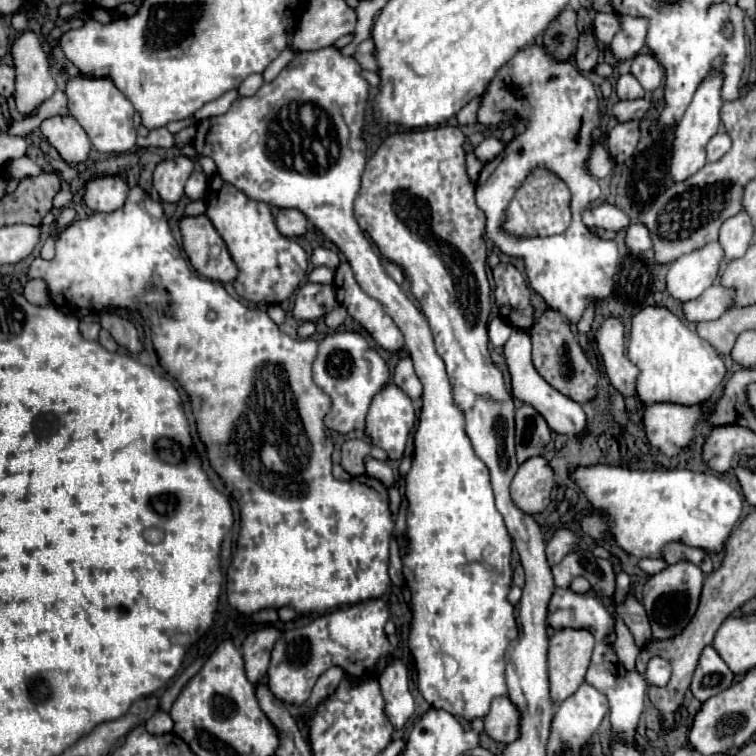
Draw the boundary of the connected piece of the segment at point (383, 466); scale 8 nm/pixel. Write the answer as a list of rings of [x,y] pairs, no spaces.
[[[371,455],[365,457],[365,473],[367,473],[369,477],[379,479],[385,487],[389,487],[389,485],[395,481],[391,467],[389,467],[385,461],[377,461],[377,459],[371,457]]]

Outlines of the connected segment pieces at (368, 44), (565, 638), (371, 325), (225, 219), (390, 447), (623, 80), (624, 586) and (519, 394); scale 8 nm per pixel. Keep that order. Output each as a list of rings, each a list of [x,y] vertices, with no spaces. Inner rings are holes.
[[[371,39],[359,43],[357,51],[355,51],[355,59],[359,61],[359,65],[363,65],[363,69],[377,73],[379,71],[379,63],[375,57],[375,43]]]
[[[565,627],[557,631],[549,639],[549,653],[547,653],[547,665],[549,665],[549,683],[551,683],[551,697],[555,697],[555,705],[565,701],[569,695],[573,695],[579,685],[585,681],[585,673],[591,665],[595,639],[593,633],[587,629],[573,629]]]
[[[343,261],[337,271],[337,297],[339,303],[347,309],[347,313],[359,321],[371,335],[373,339],[387,351],[399,351],[403,347],[403,335],[395,321],[385,313],[383,305],[367,295],[355,281],[351,267],[347,261]],[[341,287],[343,287],[343,299],[341,299]]]
[[[219,175],[209,179],[203,201],[207,205],[207,217],[223,237],[233,261],[239,267],[239,277],[233,285],[243,299],[259,305],[281,303],[305,281],[309,257],[297,241],[287,241],[279,233],[267,203],[249,199],[233,185],[221,181]]]
[[[395,383],[385,385],[381,393],[373,397],[365,433],[377,447],[387,451],[389,459],[401,459],[413,425],[415,407],[411,397]]]
[[[625,73],[625,75],[619,77],[615,91],[617,91],[619,99],[639,99],[639,97],[645,95],[641,83],[631,73]]]
[[[624,572],[619,573],[616,576],[616,591],[614,594],[614,600],[617,605],[624,603],[627,592],[630,589],[630,576]]]
[[[513,329],[509,341],[503,347],[503,355],[505,355],[505,363],[511,375],[511,393],[515,399],[535,407],[547,421],[547,425],[557,431],[557,433],[565,433],[565,435],[577,435],[581,437],[583,429],[585,429],[585,413],[581,409],[579,403],[571,401],[569,397],[565,397],[563,393],[559,393],[557,389],[553,389],[533,367],[533,359],[531,359],[531,339],[523,329]]]

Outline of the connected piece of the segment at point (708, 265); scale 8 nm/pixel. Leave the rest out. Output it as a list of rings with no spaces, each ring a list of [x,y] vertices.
[[[719,241],[707,243],[671,263],[667,273],[667,291],[679,301],[691,301],[711,287],[723,267],[725,253]]]

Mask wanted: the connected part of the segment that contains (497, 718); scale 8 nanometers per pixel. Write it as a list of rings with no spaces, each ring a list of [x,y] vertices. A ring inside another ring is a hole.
[[[495,697],[485,721],[485,733],[501,743],[513,743],[521,735],[521,711],[507,697]]]

